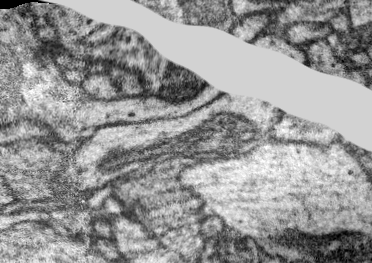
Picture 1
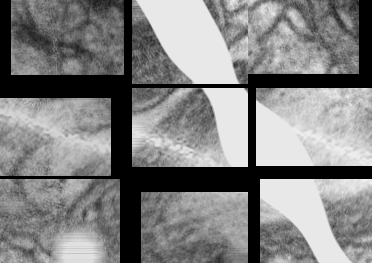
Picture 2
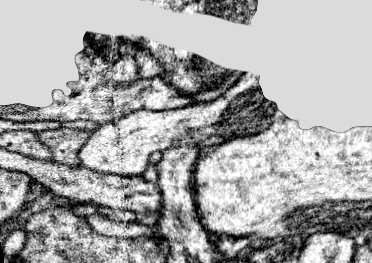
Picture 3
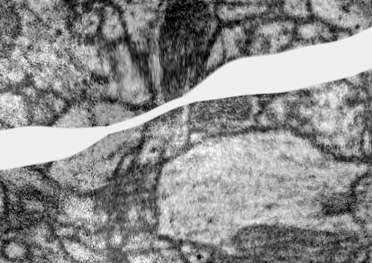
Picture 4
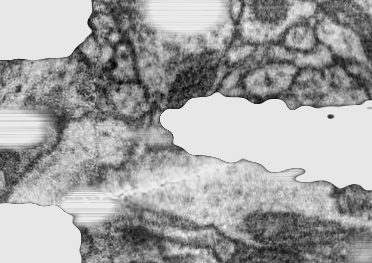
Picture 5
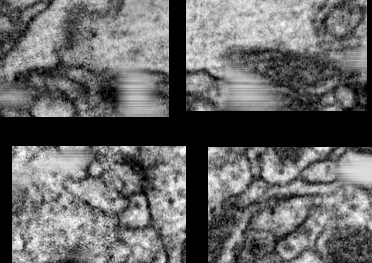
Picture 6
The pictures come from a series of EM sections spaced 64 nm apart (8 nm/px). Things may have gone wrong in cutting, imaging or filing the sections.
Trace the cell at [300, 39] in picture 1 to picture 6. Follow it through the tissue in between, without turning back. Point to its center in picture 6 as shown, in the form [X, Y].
[287, 216]

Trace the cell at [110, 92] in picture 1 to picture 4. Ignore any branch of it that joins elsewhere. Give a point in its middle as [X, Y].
[88, 22]

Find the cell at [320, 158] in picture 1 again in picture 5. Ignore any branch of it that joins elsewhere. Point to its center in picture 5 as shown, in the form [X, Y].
[276, 184]

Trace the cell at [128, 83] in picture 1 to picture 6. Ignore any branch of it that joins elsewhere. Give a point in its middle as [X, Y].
[136, 216]

